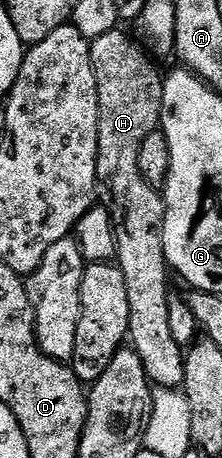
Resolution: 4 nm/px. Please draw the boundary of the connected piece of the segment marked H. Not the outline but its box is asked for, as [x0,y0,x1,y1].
[90,28,185,390]

